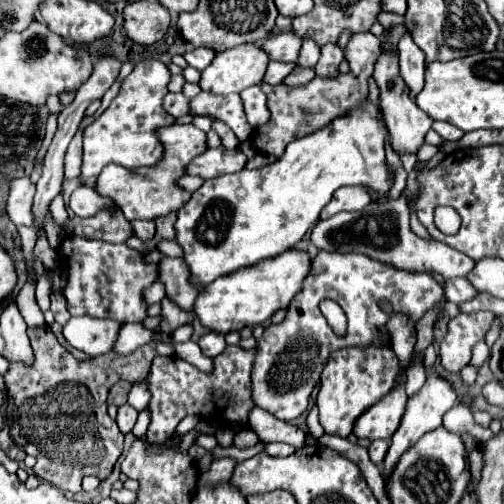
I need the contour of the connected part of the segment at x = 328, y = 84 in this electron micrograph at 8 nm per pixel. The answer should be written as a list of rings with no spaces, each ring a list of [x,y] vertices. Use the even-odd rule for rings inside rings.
[[[360,33],[354,35],[346,45],[346,61],[350,65],[348,73],[340,73],[332,79],[314,77],[310,83],[300,87],[286,87],[286,83],[270,85],[262,81],[260,89],[268,97],[268,109],[272,117],[264,127],[252,131],[252,137],[256,139],[256,149],[260,153],[272,153],[280,157],[290,141],[300,139],[310,131],[322,129],[332,119],[344,115],[350,107],[358,105],[368,95],[368,79],[374,73],[376,57],[380,57],[380,39],[372,33]],[[302,109],[308,109],[308,113],[302,113]]]

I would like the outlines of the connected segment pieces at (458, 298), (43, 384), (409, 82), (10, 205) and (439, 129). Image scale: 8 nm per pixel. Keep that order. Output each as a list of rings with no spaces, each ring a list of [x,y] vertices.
[[[448,279],[446,281],[446,287],[444,287],[446,299],[448,301],[454,301],[456,305],[466,303],[468,299],[474,299],[478,295],[478,291],[472,289],[470,285],[472,283],[468,283],[468,279]]]
[[[46,325],[30,327],[28,337],[36,363],[32,367],[12,363],[4,375],[8,395],[8,429],[14,443],[38,459],[32,469],[38,479],[58,487],[60,491],[78,493],[86,475],[94,475],[104,481],[122,455],[124,435],[116,421],[108,417],[106,397],[116,381],[126,379],[134,383],[146,377],[150,363],[156,357],[156,343],[136,349],[132,355],[116,355],[116,351],[110,351],[90,361],[78,361],[58,343]]]
[[[404,35],[398,43],[398,57],[400,57],[400,77],[404,79],[410,95],[416,99],[416,91],[424,85],[424,53],[416,47],[410,35]]]
[[[20,177],[12,181],[6,211],[12,223],[18,225],[32,225],[32,199],[34,199],[36,185],[28,177]]]
[[[434,121],[432,129],[436,133],[440,133],[440,137],[446,141],[460,141],[464,137],[464,131],[460,131],[458,127],[452,127],[452,123],[444,123],[444,121]]]

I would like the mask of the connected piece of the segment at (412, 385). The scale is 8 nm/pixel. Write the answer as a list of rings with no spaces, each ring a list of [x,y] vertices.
[[[414,363],[410,369],[408,369],[408,379],[406,379],[406,393],[408,395],[414,395],[426,381],[426,369],[424,369],[423,363]]]

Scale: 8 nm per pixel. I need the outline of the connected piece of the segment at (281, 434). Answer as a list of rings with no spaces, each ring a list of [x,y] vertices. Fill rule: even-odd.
[[[254,407],[250,411],[250,425],[252,429],[258,433],[258,437],[266,443],[270,441],[282,441],[282,443],[290,443],[290,445],[304,445],[304,437],[306,433],[300,431],[300,427],[284,423],[280,419],[276,419],[274,415],[270,415],[268,411]]]

